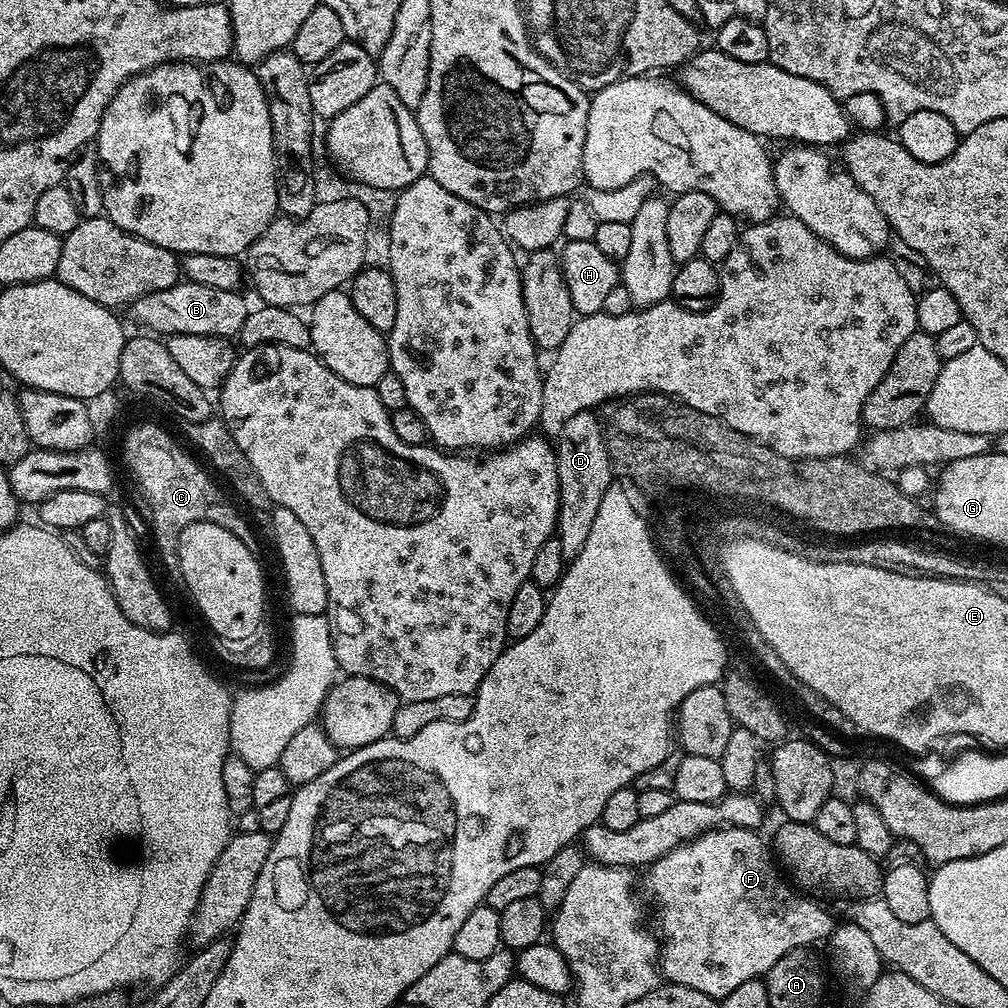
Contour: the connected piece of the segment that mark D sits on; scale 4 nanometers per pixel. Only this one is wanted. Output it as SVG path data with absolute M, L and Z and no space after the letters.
M592 410L574 414L554 440L560 483L560 513L554 536L560 541L565 558L578 555L582 546L586 546L590 526L594 526L594 518L598 518L598 506L602 506L606 490L614 484L610 444L607 439L604 441L604 428L596 414Z

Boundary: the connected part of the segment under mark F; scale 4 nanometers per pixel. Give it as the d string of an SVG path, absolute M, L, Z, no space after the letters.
M715 828L679 844L670 854L647 865L644 888L656 903L658 967L667 983L702 990L702 994L719 1002L730 990L742 986L742 982L764 978L788 951L816 946L819 940L831 937L834 931L831 914L815 904L811 895L801 894L785 879L760 834L751 828Z

